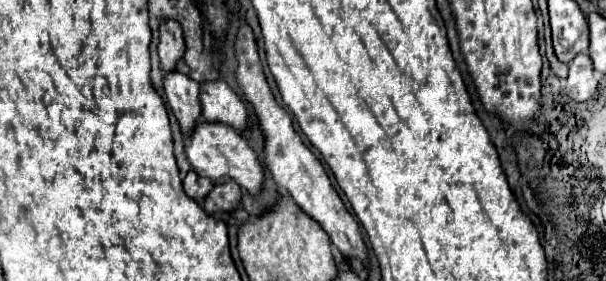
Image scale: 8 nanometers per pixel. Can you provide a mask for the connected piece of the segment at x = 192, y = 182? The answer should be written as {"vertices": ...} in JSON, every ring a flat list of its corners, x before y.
{"vertices":[[190,170,184,178,184,192,194,198,196,202,202,202,204,196,212,190,212,184,210,184,210,178,204,178,204,176,198,176,194,170]]}

